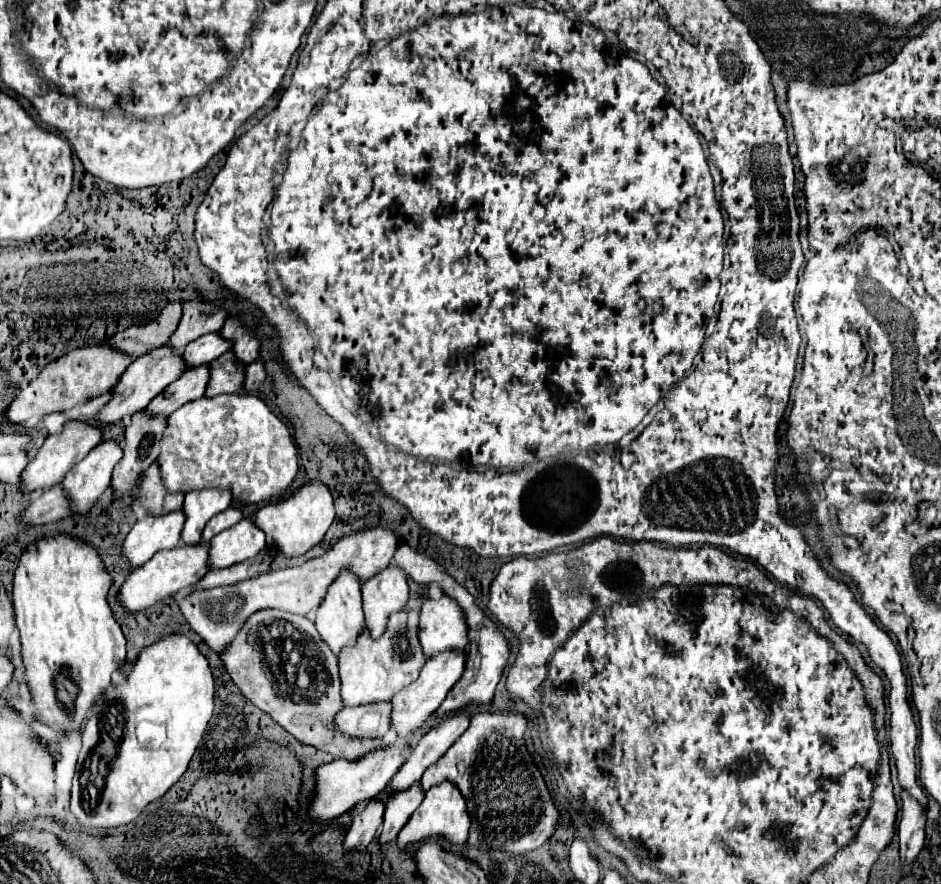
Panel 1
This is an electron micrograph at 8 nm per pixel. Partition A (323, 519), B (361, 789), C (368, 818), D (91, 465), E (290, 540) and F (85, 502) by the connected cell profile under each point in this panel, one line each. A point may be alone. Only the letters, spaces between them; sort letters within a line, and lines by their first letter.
A E
B
C
D F

